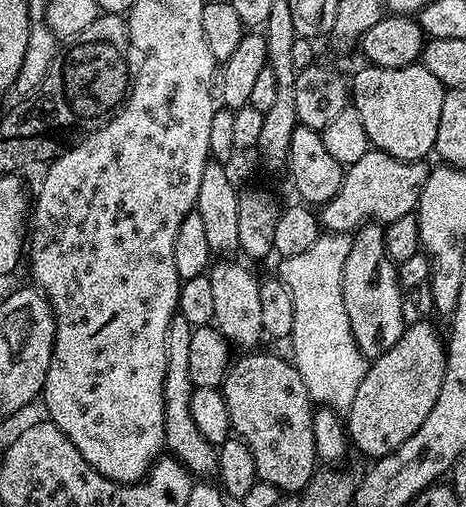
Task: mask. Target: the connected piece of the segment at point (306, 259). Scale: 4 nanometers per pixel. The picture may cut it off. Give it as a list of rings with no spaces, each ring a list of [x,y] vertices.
[[[324,232],[306,252],[298,256],[280,258],[278,277],[284,281],[294,300],[294,328],[290,335],[293,354],[291,361],[302,376],[302,384],[306,384],[306,392],[312,397],[317,407],[328,407],[337,412],[347,412],[354,404],[354,395],[358,392],[358,384],[362,384],[364,374],[369,368],[364,353],[354,340],[354,332],[350,328],[350,316],[346,316],[346,304],[342,300],[342,272],[346,268],[346,256],[350,256],[352,234]]]

